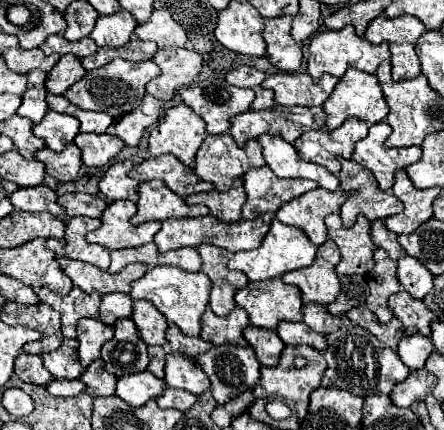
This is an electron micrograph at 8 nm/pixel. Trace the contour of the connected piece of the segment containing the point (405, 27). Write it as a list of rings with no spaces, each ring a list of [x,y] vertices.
[[[378,16],[366,28],[364,38],[370,42],[388,42],[392,52],[392,78],[416,78],[420,70],[420,60],[414,52],[416,40],[426,32],[424,24],[414,16],[400,16],[400,18],[386,18]]]

